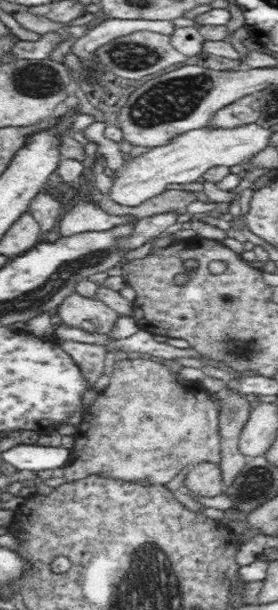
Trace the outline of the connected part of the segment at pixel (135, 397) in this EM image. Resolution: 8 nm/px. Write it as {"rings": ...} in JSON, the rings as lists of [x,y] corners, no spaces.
{"rings":[[[141,357],[115,361],[109,376],[111,383],[85,408],[85,413],[75,428],[70,461],[62,468],[62,477],[67,482],[95,474],[100,476],[99,473],[103,472],[110,478],[133,483],[149,480],[151,484],[165,485],[183,469],[189,470],[195,464],[209,462],[221,465],[219,407],[209,391],[197,382],[184,379],[167,364]]]}

